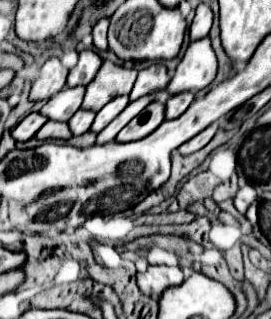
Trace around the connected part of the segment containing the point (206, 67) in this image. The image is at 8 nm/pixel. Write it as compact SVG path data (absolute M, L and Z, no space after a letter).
M209 36L195 40L189 44L183 60L179 62L179 66L175 70L173 80L167 86L167 90L165 88L160 91L157 100L165 103L169 96L173 96L170 94L179 94L185 90L199 92L213 82L215 74L217 74L217 58L211 48Z

